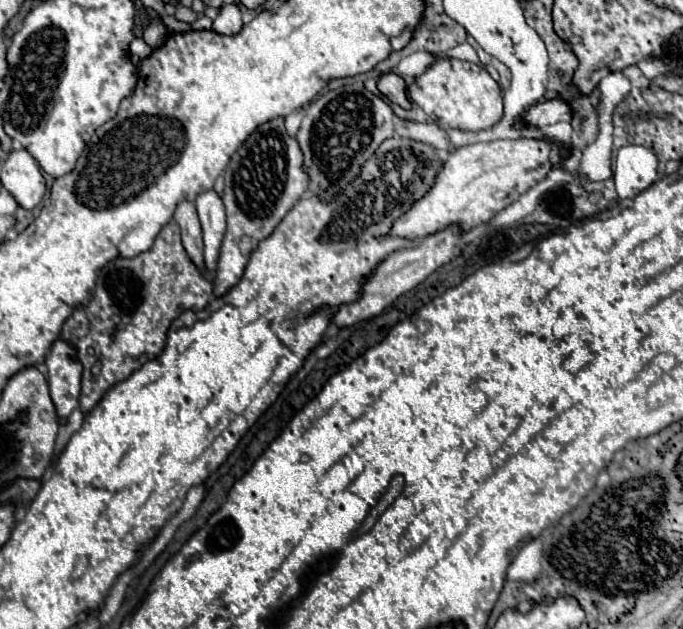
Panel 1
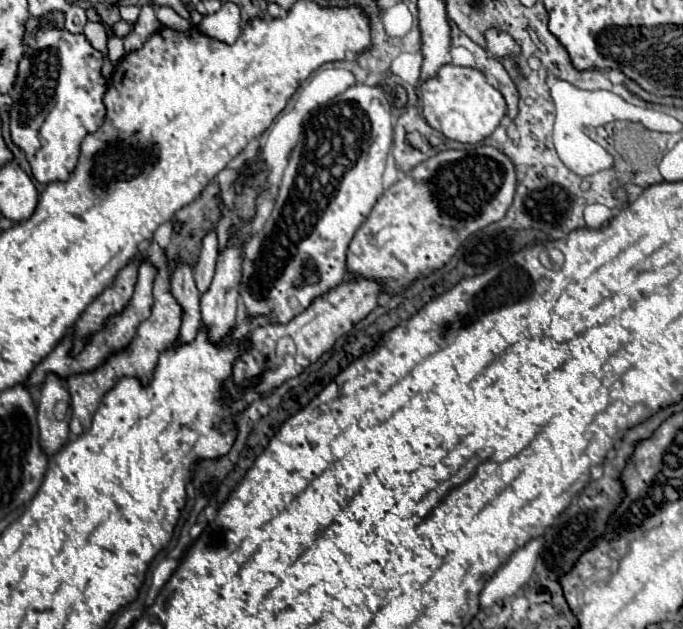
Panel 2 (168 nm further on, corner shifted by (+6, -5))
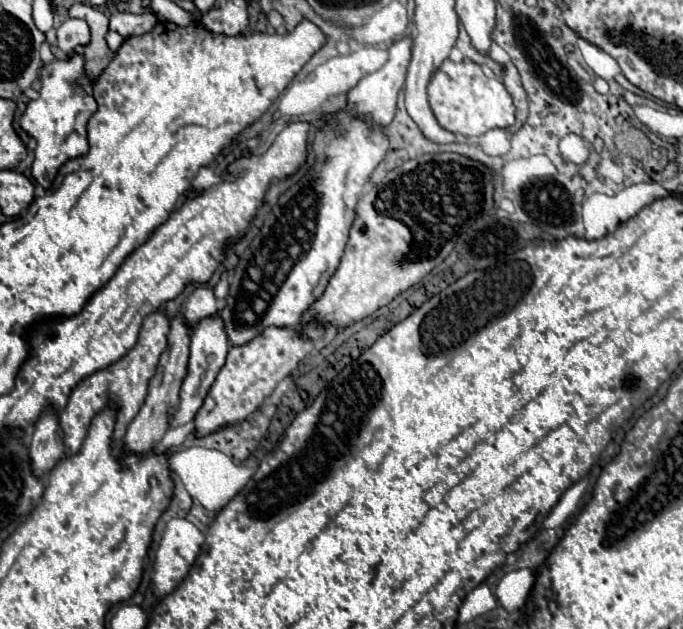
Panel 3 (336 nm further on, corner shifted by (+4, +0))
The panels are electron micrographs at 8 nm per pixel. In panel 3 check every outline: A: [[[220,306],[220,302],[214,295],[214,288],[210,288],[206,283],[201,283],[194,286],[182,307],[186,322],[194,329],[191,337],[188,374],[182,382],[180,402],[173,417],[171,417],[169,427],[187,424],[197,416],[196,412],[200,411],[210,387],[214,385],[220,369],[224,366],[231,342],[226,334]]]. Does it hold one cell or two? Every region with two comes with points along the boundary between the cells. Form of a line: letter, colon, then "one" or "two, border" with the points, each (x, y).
A: two, border (219, 311), (202, 317), (195, 324), (194, 328)

